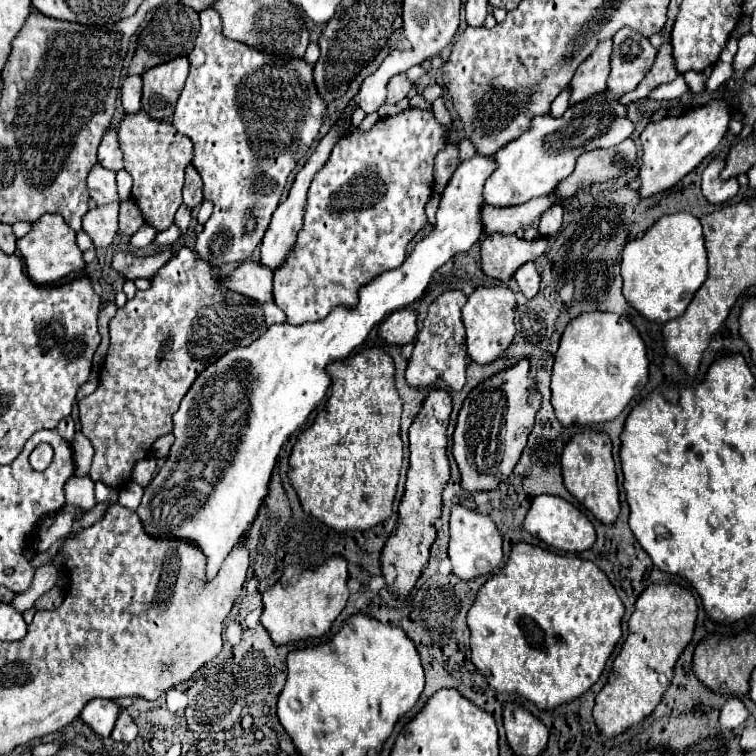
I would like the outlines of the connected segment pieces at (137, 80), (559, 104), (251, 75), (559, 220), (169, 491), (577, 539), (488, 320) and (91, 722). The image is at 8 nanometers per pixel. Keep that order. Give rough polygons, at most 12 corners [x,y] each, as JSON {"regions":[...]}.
{"regions":[[[127,75],[121,105],[127,113],[141,109],[141,75]],[[567,87],[551,107],[553,117],[561,117],[569,105],[569,91]],[[201,13],[173,125],[243,263],[323,125],[313,65]],[[553,205],[539,219],[541,235],[555,235],[562,227],[563,207]],[[493,155],[355,309],[271,325],[197,377],[145,487],[147,535],[207,579],[255,521],[283,443],[347,357],[485,233]],[[539,495],[523,527],[559,551],[593,547],[595,529],[575,505]],[[477,287],[465,307],[467,353],[487,365],[515,335],[515,295]],[[93,699],[81,719],[109,737],[121,709],[115,701]]]}

